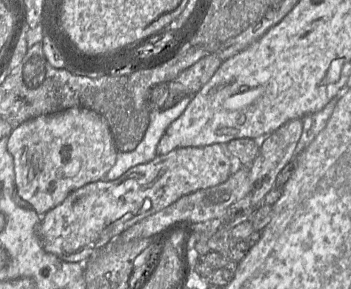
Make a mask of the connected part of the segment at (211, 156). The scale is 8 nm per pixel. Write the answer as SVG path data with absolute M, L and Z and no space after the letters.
M226 144L184 147L157 155L148 163L130 168L118 179L99 180L73 191L62 203L41 216L37 234L46 252L67 262L86 262L112 239L140 220L164 209L184 195L223 183L234 172L234 167L235 162L228 154Z

